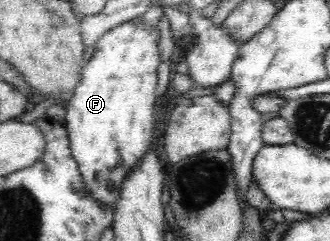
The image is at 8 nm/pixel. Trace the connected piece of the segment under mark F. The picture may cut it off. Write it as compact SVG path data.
M141 17L128 20L105 32L95 44L93 56L86 60L81 72L74 96L65 106L65 127L68 131L71 155L78 165L79 178L83 180L84 194L92 198L103 210L115 210L117 200L121 198L122 183L142 164L146 152L150 149L154 136L154 102L156 69L162 63L159 59L157 42L159 30L142 23Z

